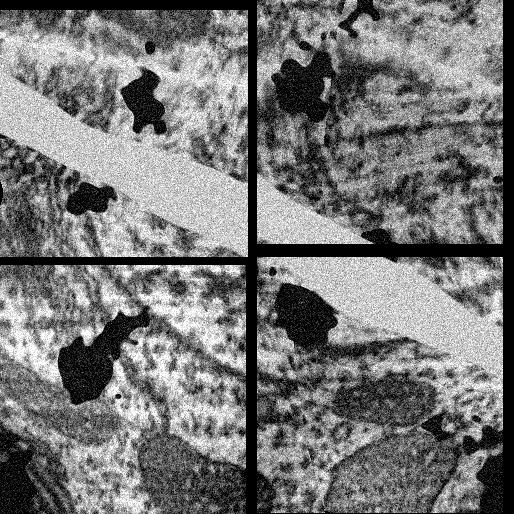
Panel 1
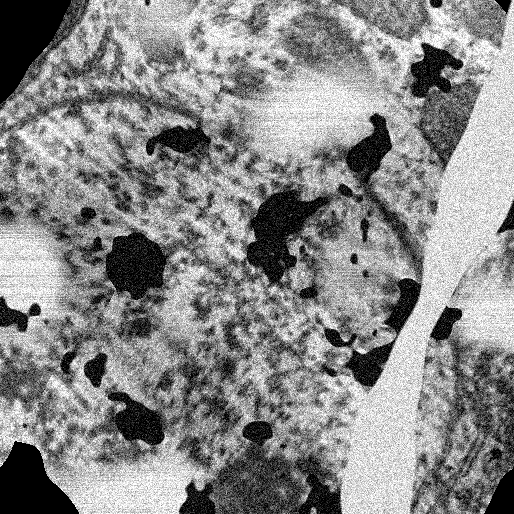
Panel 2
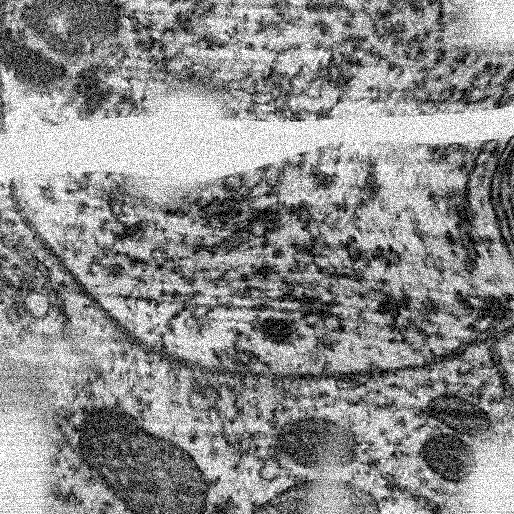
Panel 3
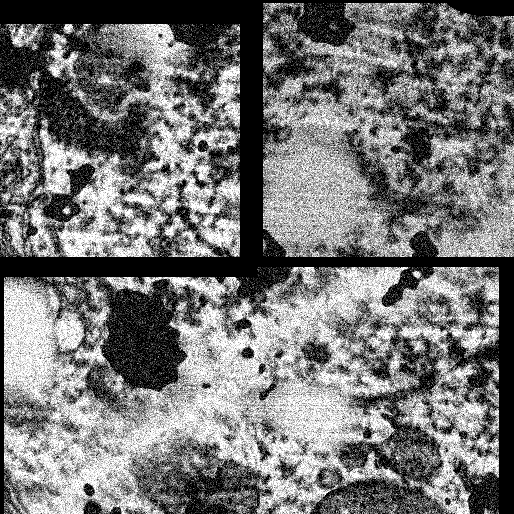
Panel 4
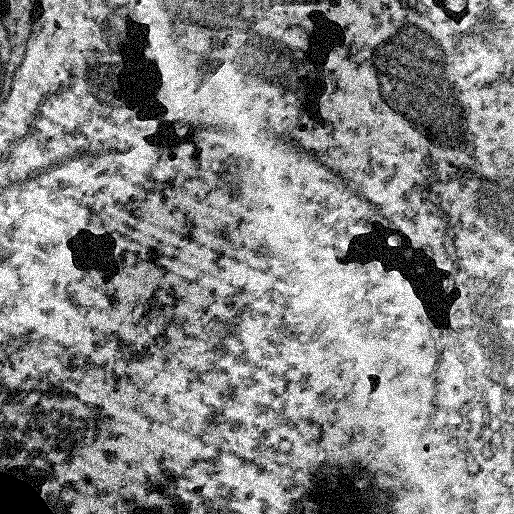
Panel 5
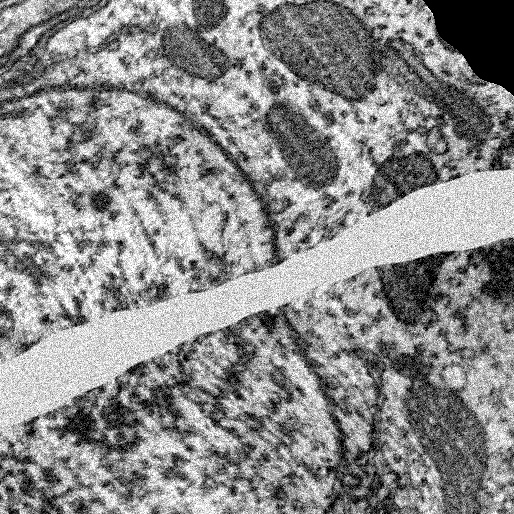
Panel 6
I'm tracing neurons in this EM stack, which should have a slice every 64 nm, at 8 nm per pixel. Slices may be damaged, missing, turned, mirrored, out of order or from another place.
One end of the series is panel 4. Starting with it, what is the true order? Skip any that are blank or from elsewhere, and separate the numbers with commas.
4, 3, 1, 2, 5, 6

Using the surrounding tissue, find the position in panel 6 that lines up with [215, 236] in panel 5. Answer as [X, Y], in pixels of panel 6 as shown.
[158, 216]

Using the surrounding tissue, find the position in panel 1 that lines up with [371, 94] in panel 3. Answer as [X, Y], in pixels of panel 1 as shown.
[487, 18]

